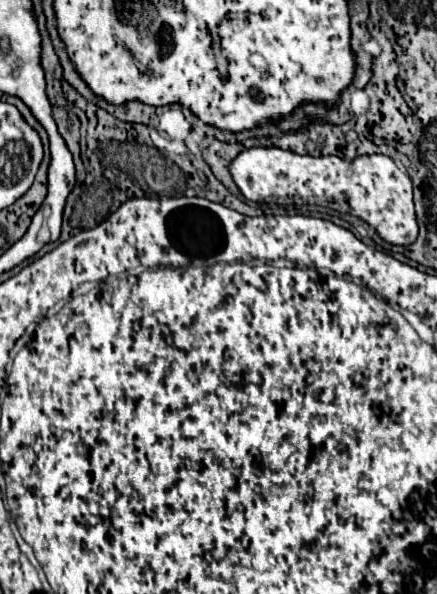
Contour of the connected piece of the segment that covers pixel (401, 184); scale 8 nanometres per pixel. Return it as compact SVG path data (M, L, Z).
M251 148L241 152L233 162L231 162L231 176L235 184L239 186L241 194L248 201L256 203L275 203L288 206L289 200L296 207L303 205L329 206L333 210L344 214L348 213L365 220L369 226L373 226L379 236L391 244L413 244L419 234L417 226L417 214L415 214L415 204L413 204L413 186L409 176L405 176L391 158L373 154L373 156L357 156L353 162L343 162L337 156L299 156L295 152L279 150L279 148Z

